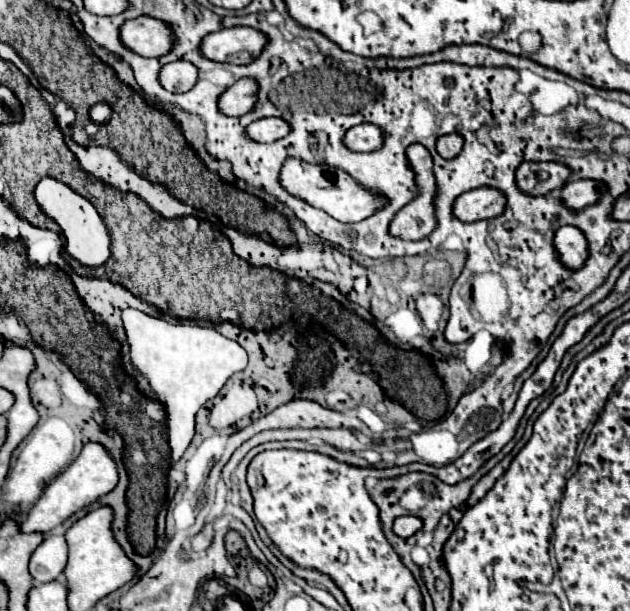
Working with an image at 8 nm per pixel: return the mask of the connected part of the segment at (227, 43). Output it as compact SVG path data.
M230 27L206 35L202 39L202 55L210 61L248 65L260 55L266 45L266 37L252 27Z

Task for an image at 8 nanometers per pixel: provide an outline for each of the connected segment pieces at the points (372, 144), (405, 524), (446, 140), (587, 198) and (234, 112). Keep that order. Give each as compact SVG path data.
M370 123L354 125L344 135L344 143L350 151L376 151L382 147L382 139L382 131Z
M408 515L408 517L398 517L396 521L394 521L394 531L396 531L396 535L400 535L400 537L412 537L416 531L420 531L422 529L422 521L420 519L416 519L416 517L412 517L412 515Z
M456 133L444 135L440 139L440 155L444 159L452 159L452 157L456 157L462 151L462 145L464 145L464 139L460 135L456 135Z
M572 179L560 189L560 199L566 203L566 207L580 211L582 207L588 207L596 203L604 193L602 183L590 181L590 179Z
M238 79L218 97L218 109L228 117L240 117L254 109L258 85L252 79Z

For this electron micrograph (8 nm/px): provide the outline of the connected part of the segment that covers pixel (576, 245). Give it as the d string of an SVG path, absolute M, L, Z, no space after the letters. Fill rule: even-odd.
M572 225L560 227L556 231L554 245L556 245L556 249L558 249L560 257L562 257L562 263L566 267L570 267L570 269L582 267L582 263L588 257L588 241L584 239L582 231L572 227Z

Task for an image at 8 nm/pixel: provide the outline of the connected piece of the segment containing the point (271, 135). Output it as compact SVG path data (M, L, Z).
M278 117L258 119L246 127L246 135L256 143L272 143L276 139L286 137L288 131L290 131L290 127L286 125L286 121L282 121Z

